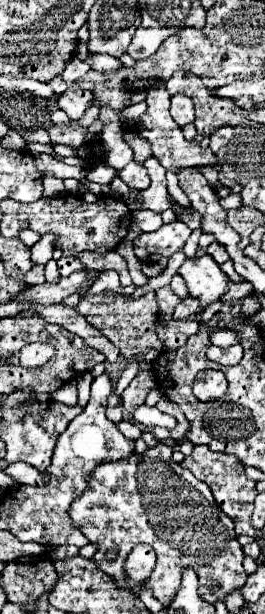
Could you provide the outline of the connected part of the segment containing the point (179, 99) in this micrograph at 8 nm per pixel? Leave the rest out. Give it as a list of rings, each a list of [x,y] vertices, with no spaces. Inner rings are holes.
[[[174,95],[172,97],[172,117],[174,117],[174,121],[180,125],[180,127],[184,127],[184,125],[188,125],[188,123],[194,123],[194,103],[192,103],[192,99],[188,99],[186,95]]]

